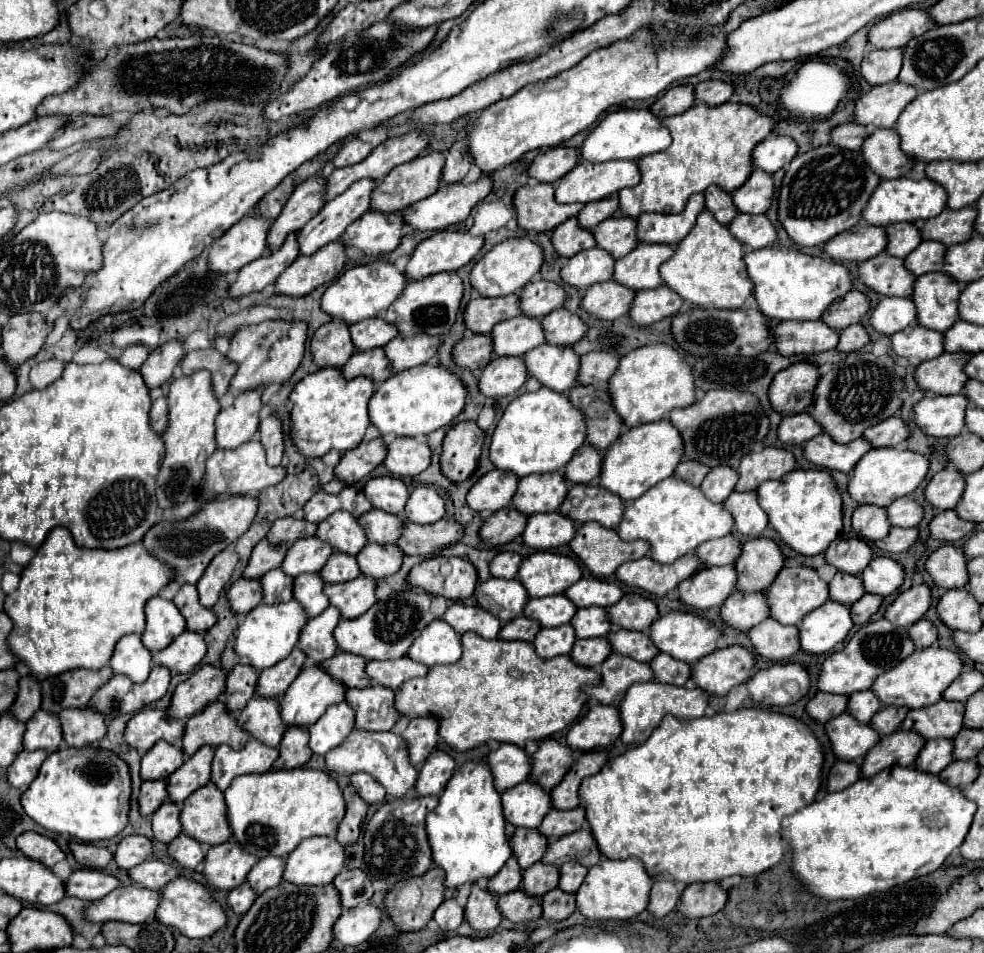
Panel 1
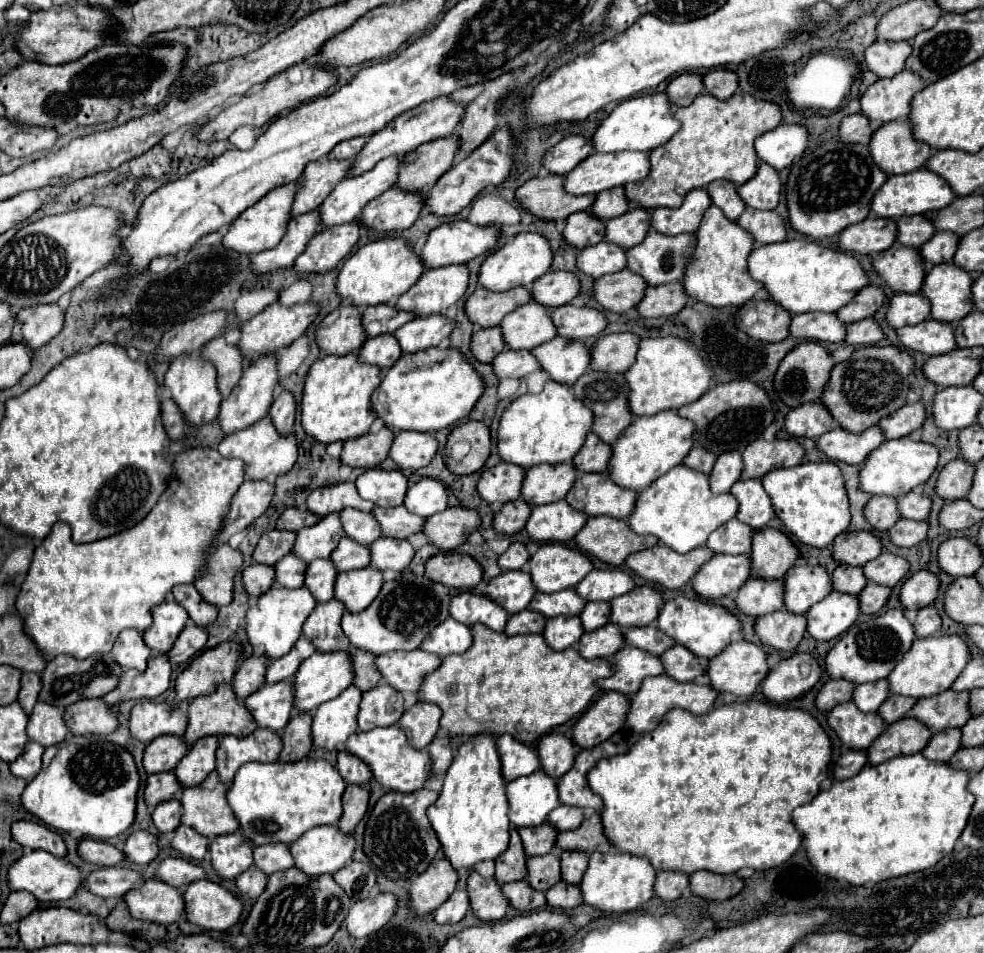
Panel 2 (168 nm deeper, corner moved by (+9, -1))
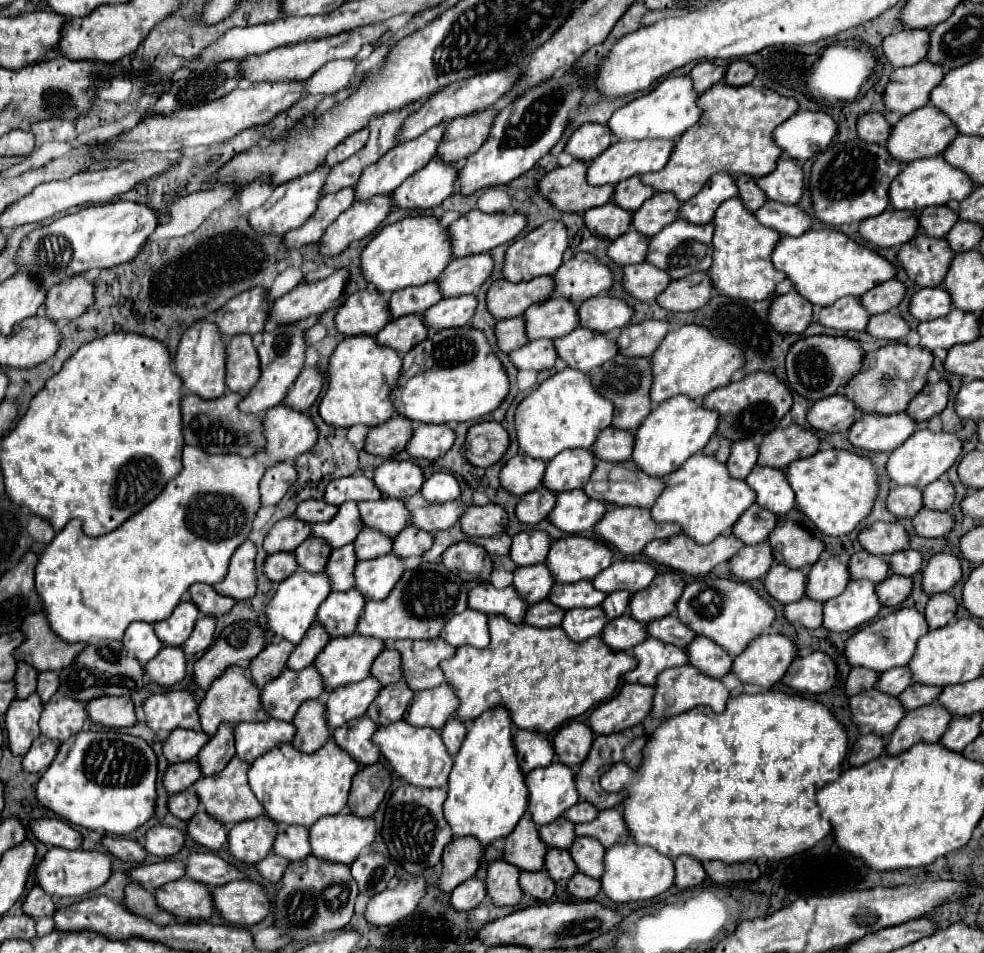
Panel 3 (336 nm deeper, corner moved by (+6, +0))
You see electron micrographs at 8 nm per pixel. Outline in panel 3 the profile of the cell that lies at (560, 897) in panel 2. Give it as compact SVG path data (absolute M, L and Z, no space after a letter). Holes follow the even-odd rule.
M576 873L576 875L568 881L566 891L568 891L568 895L570 895L572 899L576 899L576 901L590 901L590 899L594 899L596 893L600 891L600 883L598 883L596 879L592 879L592 877L586 877L586 875Z

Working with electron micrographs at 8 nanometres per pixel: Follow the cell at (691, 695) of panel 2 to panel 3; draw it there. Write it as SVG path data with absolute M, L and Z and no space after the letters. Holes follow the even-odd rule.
M682 665L676 669L666 669L658 675L656 685L654 685L654 707L650 711L650 717L668 719L668 717L684 713L696 705L710 705L716 713L720 713L720 711L724 711L726 701L728 701L728 689L724 689L724 685L718 679L700 675L690 665Z

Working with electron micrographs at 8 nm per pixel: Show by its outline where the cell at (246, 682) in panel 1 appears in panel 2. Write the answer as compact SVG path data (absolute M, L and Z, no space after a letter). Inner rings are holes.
M249 656L241 662L235 680L233 680L233 688L235 694L245 700L249 694L253 694L255 690L259 690L265 684L265 672L267 672L267 656Z

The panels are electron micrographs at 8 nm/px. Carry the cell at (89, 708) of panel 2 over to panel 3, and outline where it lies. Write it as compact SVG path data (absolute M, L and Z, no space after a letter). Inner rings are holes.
M96 697L86 705L88 723L104 727L130 727L136 723L136 713L130 697Z

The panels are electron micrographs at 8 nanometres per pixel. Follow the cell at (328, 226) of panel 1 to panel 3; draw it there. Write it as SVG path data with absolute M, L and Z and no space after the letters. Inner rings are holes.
M442 123L440 127L434 127L434 129L426 131L424 135L420 135L420 137L408 141L408 143L400 143L400 145L392 147L386 155L382 155L376 163L372 163L370 167L366 167L366 169L362 171L358 183L354 185L356 201L368 201L368 199L374 197L374 195L388 195L388 193L392 193L396 187L400 187L412 173L416 173L416 171L420 171L422 167L426 167L426 165L432 161L434 153L436 153L436 147L438 147L438 143L440 143L440 139L442 139L442 135L444 135L444 129L446 129L446 125Z

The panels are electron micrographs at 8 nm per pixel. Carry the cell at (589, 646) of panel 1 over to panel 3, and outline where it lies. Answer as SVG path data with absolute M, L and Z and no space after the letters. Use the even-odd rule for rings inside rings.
M622 615L618 619L612 619L604 625L600 639L612 649L612 651L630 651L638 643L642 643L648 635L644 635L644 625L634 621L628 615Z

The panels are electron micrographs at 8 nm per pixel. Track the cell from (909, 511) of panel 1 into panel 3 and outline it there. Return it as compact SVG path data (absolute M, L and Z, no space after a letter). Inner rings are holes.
M934 481L922 489L924 507L934 511L948 511L954 501L954 487L948 481Z

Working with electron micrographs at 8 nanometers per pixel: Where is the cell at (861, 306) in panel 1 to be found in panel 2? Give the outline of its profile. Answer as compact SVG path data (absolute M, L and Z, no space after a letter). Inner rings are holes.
M867 286L847 306L843 306L837 312L837 316L845 324L851 324L851 322L857 322L857 320L873 316L883 306L883 302L885 302L885 292L881 288Z

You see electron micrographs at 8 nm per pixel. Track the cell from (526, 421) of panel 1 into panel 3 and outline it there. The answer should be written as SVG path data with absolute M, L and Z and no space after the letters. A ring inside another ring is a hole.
M564 369L552 377L548 377L542 385L538 385L516 409L514 413L514 427L516 427L516 441L518 447L524 455L532 457L532 459L542 459L542 461L550 461L552 457L556 457L560 451L564 449L590 449L598 431L602 431L604 427L610 425L612 421L612 413L614 407L608 399L604 399L602 395L596 395L596 389L590 387L590 379L588 375L580 373L580 371L572 371L572 369Z

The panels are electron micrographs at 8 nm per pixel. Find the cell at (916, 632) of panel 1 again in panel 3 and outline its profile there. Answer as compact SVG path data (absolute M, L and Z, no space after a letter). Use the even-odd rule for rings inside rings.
M940 593L930 597L924 617L930 629L940 629L954 619L954 613L956 613L956 599L950 593Z

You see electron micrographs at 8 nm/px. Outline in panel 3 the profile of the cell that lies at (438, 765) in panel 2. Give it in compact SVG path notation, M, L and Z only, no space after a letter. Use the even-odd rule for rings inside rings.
M450 719L450 721L444 725L444 729L440 731L440 737L442 737L444 745L448 747L448 753L454 757L454 755L458 753L460 745L462 745L464 737L466 737L466 727L464 727L464 723L458 721L458 719Z

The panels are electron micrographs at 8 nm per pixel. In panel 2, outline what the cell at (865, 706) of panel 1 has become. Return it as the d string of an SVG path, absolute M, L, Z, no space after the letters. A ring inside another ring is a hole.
M889 680L859 684L853 694L853 702L861 712L875 712L887 698L889 698Z

